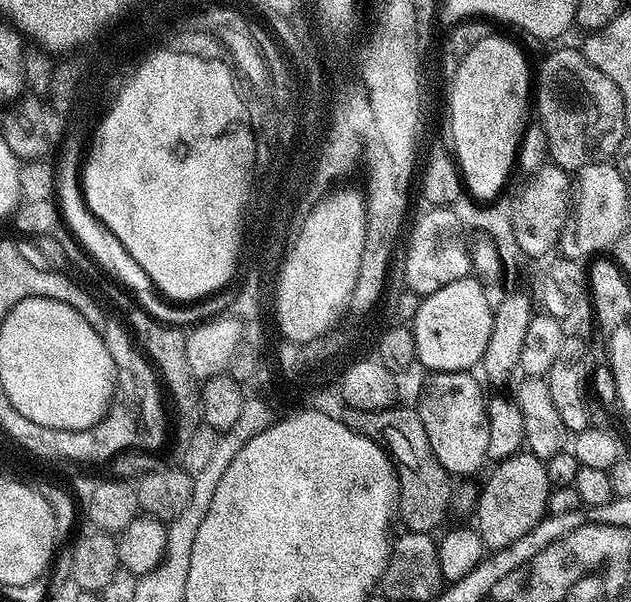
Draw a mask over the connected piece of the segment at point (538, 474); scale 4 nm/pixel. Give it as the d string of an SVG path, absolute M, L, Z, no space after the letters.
M520 450L516 456L510 456L494 465L491 477L480 487L473 509L474 527L479 533L484 549L498 550L509 547L517 538L525 538L529 530L533 530L548 515L547 499L551 493L551 483L547 477L547 466L531 451Z

